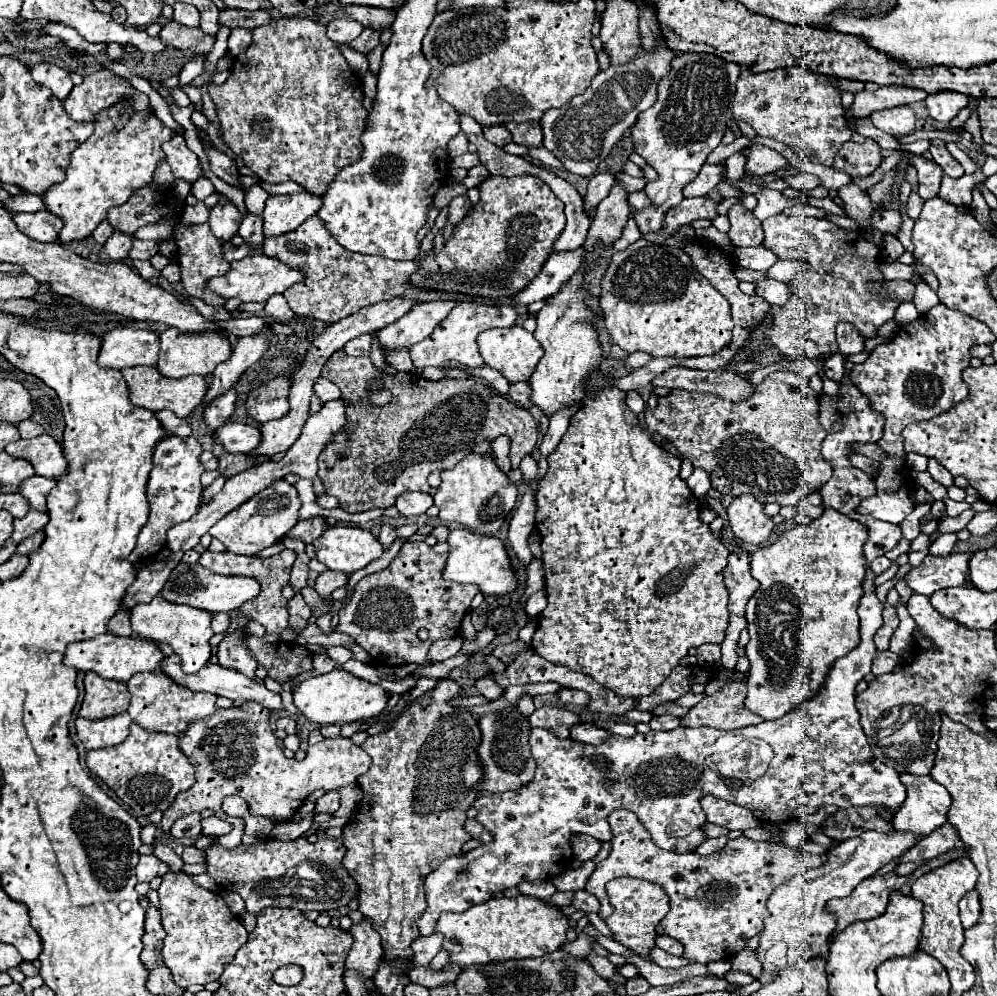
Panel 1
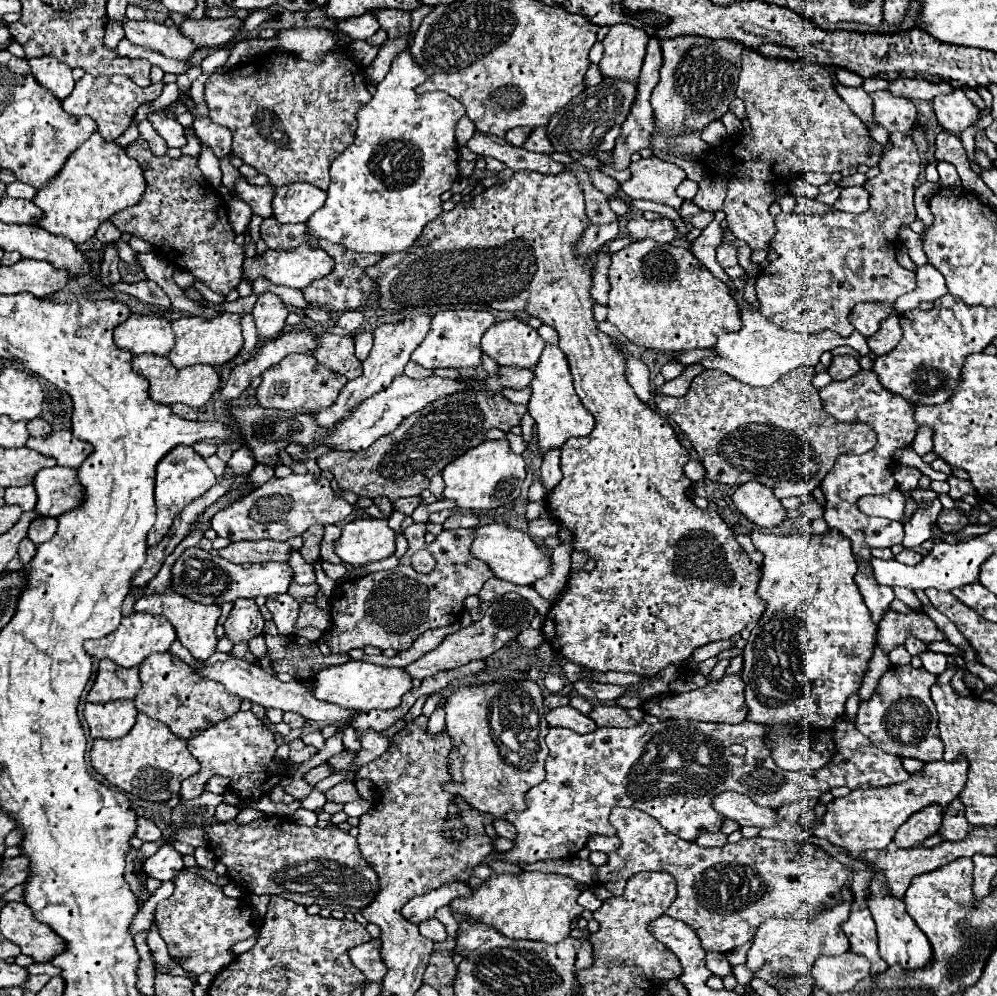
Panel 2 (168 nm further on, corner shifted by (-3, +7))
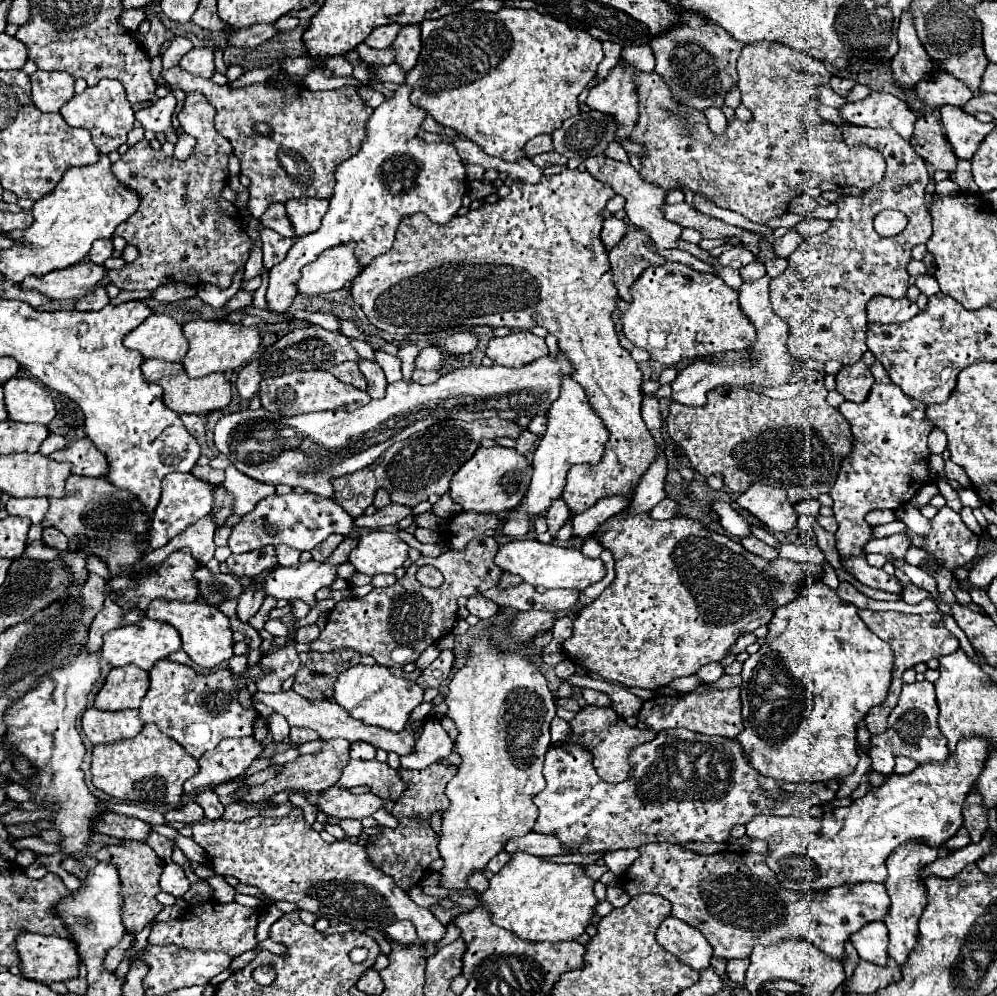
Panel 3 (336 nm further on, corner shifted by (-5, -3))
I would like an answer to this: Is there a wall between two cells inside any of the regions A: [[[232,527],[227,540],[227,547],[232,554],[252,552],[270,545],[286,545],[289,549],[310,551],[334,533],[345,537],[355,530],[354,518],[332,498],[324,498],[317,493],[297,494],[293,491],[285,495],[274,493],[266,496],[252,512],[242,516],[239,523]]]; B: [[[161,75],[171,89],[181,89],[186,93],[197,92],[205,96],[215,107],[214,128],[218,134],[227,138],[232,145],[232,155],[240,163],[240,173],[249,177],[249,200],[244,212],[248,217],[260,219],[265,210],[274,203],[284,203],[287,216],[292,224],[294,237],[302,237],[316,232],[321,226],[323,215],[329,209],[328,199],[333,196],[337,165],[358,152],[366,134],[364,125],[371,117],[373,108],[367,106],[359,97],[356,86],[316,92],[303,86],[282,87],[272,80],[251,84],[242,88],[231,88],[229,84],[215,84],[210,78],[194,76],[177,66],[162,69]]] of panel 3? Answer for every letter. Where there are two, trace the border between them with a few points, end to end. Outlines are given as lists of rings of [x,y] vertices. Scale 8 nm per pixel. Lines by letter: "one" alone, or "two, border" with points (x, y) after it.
A: one
B: two, border (327, 199), (302, 196), (288, 199), (284, 203)

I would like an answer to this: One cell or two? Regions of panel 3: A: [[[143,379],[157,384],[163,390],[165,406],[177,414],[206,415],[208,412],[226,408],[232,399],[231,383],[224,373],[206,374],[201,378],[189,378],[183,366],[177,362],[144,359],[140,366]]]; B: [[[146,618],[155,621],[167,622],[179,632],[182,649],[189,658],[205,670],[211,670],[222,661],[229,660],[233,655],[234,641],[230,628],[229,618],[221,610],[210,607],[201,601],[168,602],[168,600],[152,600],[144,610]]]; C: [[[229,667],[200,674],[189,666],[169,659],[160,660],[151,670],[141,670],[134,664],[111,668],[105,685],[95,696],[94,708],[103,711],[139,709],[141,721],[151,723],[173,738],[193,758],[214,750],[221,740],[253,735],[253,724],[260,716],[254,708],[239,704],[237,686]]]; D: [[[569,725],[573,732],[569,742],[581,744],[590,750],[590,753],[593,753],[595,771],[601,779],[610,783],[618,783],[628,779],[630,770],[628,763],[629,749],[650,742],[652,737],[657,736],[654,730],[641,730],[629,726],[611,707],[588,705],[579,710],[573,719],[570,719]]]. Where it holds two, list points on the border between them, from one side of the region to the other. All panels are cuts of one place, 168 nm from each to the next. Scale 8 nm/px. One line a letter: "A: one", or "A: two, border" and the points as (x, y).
A: one
B: one
C: two, border (148, 671), (148, 688), (141, 698), (139, 708)
D: one

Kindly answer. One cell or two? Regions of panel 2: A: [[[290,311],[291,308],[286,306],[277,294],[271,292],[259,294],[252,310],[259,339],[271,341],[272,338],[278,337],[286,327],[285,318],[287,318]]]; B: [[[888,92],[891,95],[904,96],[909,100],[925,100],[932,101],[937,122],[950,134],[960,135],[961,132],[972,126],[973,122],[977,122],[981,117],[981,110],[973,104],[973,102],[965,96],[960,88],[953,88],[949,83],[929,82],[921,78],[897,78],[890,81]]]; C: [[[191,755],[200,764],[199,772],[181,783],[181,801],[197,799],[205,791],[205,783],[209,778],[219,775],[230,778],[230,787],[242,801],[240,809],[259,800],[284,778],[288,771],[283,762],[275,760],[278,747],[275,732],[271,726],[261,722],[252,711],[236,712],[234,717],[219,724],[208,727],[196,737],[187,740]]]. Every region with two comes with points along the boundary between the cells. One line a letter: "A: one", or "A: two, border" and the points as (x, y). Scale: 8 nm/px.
A: one
B: two, border (956, 88), (951, 93), (938, 94), (931, 100)
C: one

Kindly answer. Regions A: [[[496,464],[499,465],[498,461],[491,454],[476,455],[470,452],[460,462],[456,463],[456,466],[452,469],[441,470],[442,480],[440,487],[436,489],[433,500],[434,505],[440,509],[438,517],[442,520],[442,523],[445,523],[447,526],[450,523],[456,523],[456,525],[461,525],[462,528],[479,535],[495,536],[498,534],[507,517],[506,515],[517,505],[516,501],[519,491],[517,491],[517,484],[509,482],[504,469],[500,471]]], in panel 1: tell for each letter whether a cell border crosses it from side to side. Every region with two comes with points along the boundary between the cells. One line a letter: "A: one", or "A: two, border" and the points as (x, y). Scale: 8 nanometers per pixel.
A: one

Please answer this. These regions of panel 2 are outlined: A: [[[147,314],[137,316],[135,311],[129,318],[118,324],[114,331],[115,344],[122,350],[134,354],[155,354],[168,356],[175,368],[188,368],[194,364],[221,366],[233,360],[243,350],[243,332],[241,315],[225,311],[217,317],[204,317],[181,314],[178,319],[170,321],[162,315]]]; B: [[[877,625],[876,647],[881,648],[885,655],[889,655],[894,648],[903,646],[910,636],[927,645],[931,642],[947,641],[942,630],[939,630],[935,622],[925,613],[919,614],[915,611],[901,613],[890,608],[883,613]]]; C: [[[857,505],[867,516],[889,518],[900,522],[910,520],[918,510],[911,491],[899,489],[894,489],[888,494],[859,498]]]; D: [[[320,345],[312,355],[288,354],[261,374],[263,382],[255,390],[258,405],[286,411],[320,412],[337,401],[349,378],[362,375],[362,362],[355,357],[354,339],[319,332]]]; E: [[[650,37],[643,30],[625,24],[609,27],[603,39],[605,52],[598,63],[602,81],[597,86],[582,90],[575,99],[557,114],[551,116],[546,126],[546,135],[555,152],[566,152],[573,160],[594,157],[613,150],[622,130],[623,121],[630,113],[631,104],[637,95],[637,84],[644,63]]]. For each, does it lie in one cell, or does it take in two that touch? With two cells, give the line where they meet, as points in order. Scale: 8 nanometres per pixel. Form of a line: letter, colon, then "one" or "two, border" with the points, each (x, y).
A: two, border (172, 321), (171, 328), (174, 343), (168, 355)
B: one
C: two, border (902, 491), (904, 505), (900, 521)
D: two, border (312, 354), (322, 365), (348, 378)
E: two, border (602, 79), (619, 79), (636, 84)

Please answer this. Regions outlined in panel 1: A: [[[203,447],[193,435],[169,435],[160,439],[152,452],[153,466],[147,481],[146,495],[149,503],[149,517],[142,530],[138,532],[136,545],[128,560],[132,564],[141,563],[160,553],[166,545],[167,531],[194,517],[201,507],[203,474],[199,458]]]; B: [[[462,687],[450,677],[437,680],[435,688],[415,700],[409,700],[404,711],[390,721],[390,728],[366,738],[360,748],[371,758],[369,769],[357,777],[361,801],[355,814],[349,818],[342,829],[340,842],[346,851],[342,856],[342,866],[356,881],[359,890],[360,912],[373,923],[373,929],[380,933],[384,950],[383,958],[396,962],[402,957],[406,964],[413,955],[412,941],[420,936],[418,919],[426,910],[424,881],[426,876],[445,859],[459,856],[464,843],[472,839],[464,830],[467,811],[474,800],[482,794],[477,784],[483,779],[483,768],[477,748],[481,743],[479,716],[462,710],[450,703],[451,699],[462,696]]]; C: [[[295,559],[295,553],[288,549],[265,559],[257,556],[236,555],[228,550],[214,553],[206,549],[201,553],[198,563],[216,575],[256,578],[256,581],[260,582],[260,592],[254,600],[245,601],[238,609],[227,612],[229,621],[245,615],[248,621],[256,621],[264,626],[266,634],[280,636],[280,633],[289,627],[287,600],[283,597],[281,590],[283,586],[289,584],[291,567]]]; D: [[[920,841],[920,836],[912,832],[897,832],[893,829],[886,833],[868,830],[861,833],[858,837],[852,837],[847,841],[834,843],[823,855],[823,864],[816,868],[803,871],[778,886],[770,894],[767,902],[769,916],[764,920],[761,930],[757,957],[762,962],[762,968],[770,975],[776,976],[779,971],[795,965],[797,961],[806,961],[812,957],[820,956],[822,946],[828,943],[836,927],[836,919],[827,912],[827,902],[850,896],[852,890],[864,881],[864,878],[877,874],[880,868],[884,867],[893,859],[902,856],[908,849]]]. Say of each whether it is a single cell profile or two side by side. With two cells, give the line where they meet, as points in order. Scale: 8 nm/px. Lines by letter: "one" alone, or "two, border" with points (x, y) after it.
A: one
B: one
C: one
D: one

